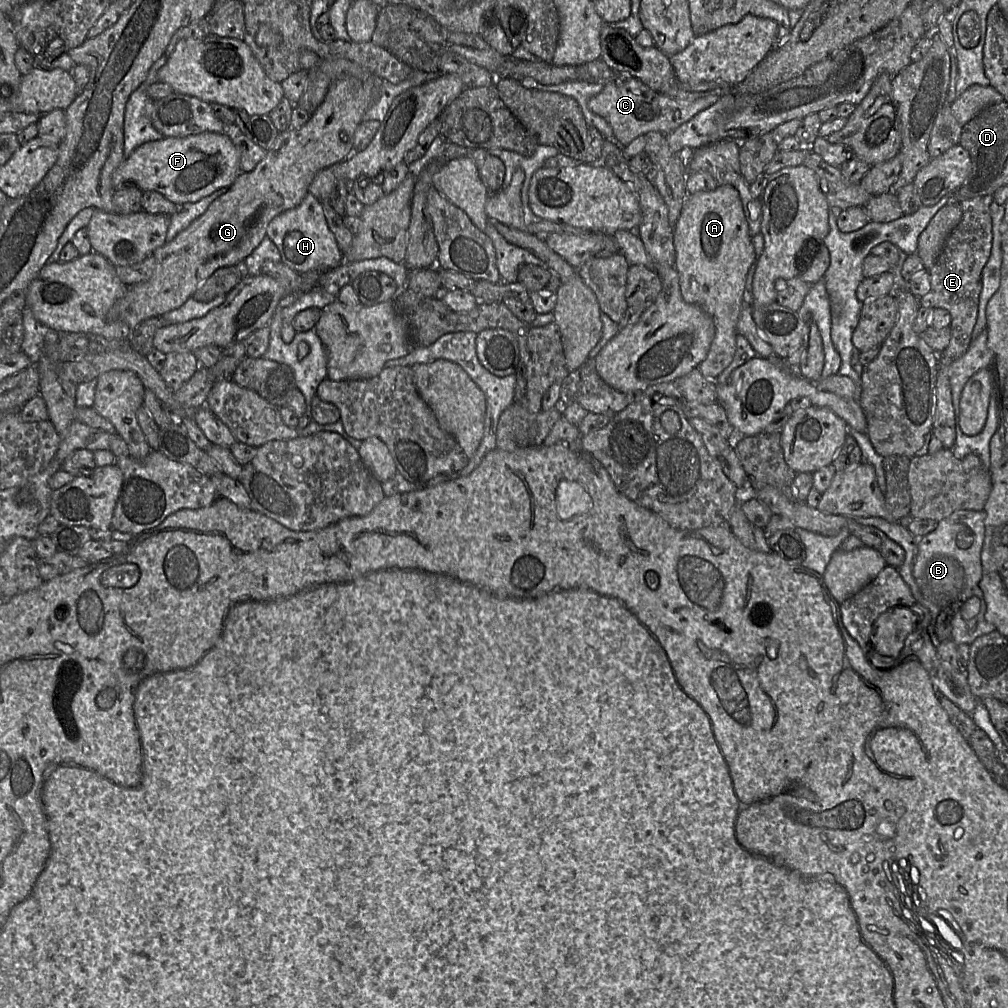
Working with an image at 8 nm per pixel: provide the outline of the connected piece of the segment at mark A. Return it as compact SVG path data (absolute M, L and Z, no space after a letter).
M718 185L712 191L688 194L673 229L673 244L676 253L674 267L679 276L684 301L703 309L711 316L715 325L715 335L707 357L698 366L706 379L715 380L734 358L738 335L737 323L744 306L746 277L750 266L757 260L739 192L731 185Z

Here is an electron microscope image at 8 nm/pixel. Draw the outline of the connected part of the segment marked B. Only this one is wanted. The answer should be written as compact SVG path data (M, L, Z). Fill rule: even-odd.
M959 509L940 520L936 528L917 540L916 555L912 574L923 597L939 606L941 610L950 607L952 610L952 637L957 644L971 645L978 637L996 631L996 627L985 619L986 602L979 587L982 578L981 550L984 541L986 514L984 510L974 511Z

